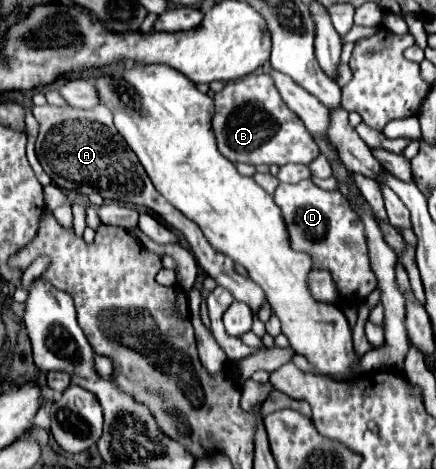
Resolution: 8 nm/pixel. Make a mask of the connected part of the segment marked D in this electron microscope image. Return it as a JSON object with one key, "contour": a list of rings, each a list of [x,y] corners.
{"contour":[[[300,181],[296,185],[280,183],[274,191],[274,201],[286,219],[292,247],[312,255],[314,269],[330,269],[332,279],[344,299],[362,301],[376,289],[376,275],[370,267],[364,223],[348,207],[338,189],[324,191],[312,181]]]}

